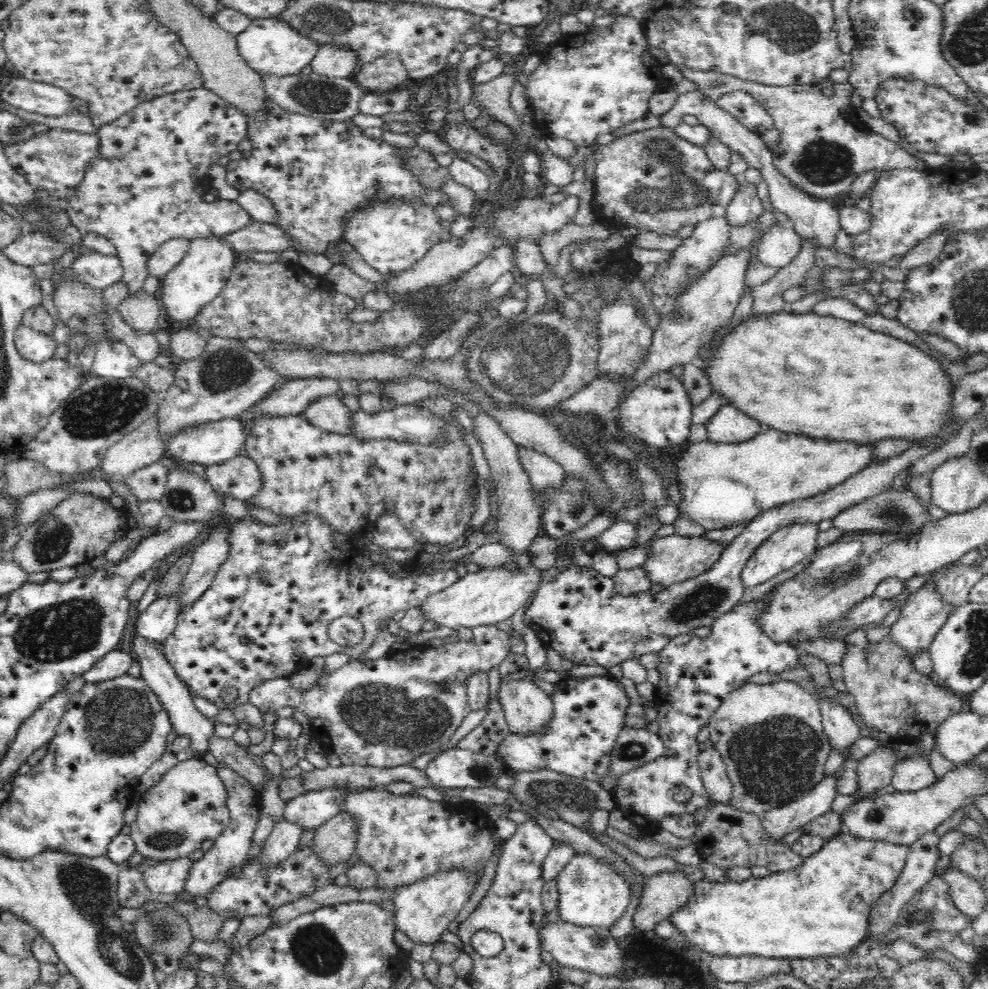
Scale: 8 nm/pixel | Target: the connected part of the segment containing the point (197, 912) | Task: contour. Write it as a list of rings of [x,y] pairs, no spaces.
[[[182,898],[178,900],[175,907],[187,916],[196,940],[210,944],[219,940],[220,930],[225,921],[221,913],[210,907],[199,907],[193,901]]]

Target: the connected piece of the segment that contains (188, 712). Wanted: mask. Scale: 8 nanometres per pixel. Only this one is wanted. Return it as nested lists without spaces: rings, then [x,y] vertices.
[[[142,639],[135,640],[136,654],[138,654],[139,665],[141,666],[141,678],[144,683],[150,687],[152,693],[158,697],[158,701],[162,703],[162,709],[166,712],[166,716],[172,725],[172,731],[176,736],[185,736],[190,742],[190,747],[194,751],[194,757],[203,759],[210,751],[212,740],[214,740],[214,727],[212,720],[203,716],[200,710],[196,709],[193,696],[188,687],[174,673],[168,661],[164,658],[163,651],[152,651],[148,647],[148,643],[144,643]]]

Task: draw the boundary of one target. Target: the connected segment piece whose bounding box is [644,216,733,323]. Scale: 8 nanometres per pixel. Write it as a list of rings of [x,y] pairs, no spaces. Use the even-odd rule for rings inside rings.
[[[712,216],[705,221],[694,225],[692,235],[682,241],[682,244],[673,250],[673,256],[666,263],[657,264],[658,268],[644,282],[644,288],[650,296],[650,304],[654,314],[660,316],[660,322],[670,317],[674,323],[683,323],[689,319],[689,312],[679,306],[679,298],[697,281],[715,267],[716,264],[729,254],[729,248],[733,245],[731,239],[732,225],[725,216]]]

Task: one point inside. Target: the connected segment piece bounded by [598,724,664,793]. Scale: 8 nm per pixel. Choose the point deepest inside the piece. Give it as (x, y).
(634, 747)

